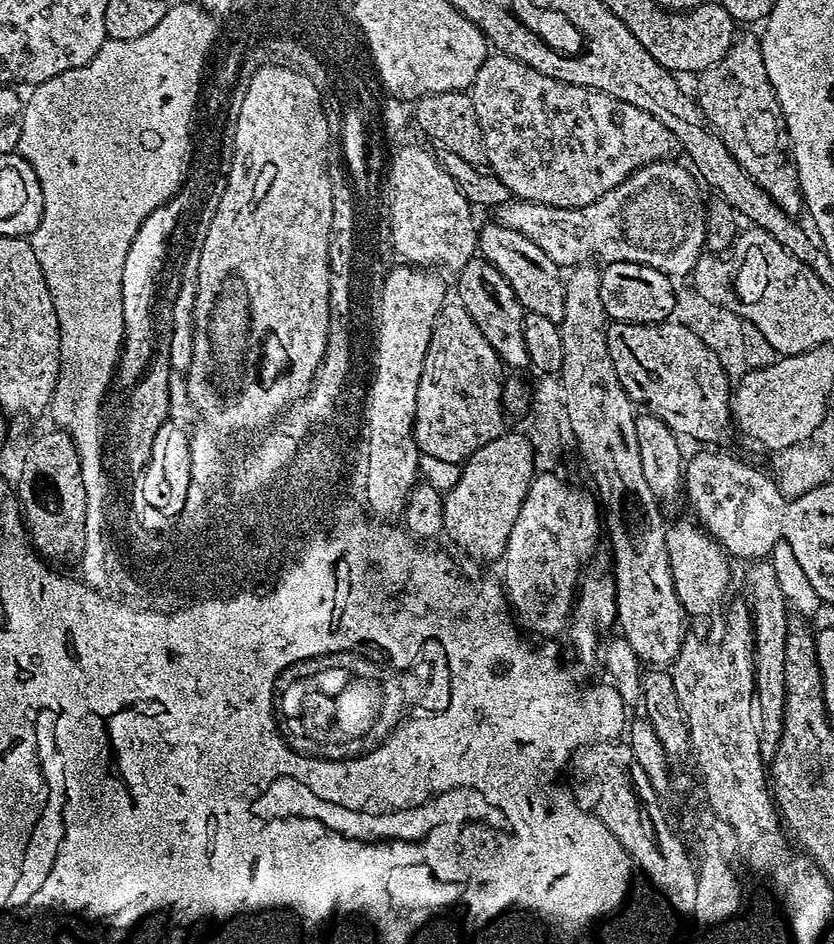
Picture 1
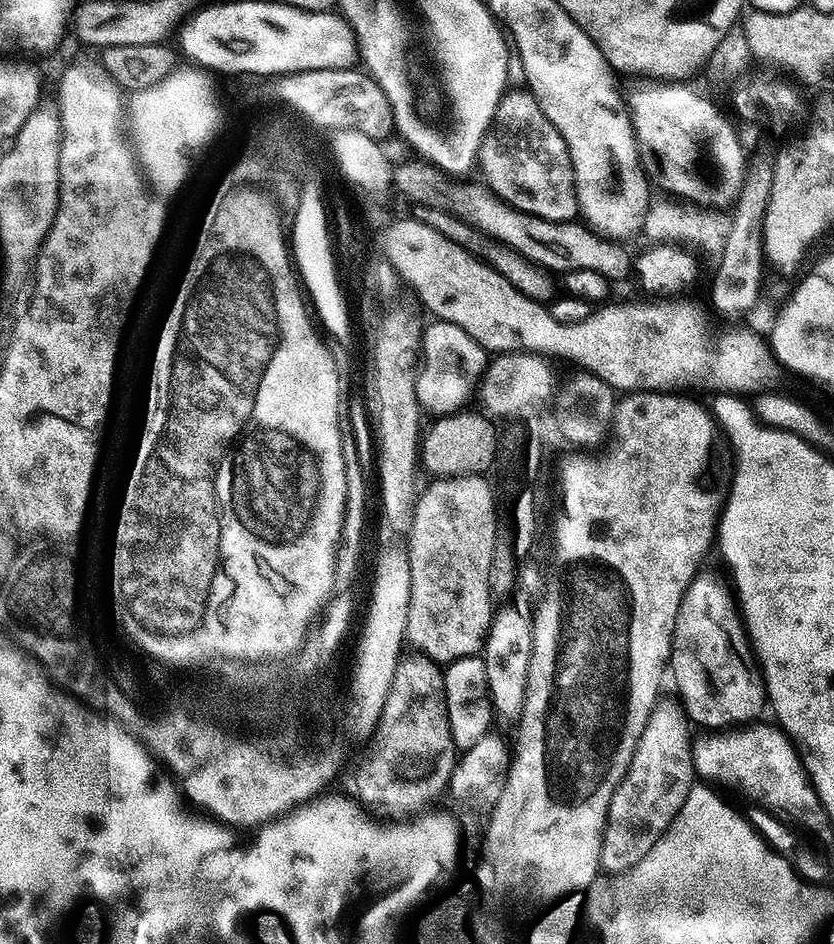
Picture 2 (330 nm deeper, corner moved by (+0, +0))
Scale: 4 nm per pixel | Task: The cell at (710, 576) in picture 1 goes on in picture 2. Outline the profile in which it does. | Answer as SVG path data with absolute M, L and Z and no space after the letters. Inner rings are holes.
M697 575L680 603L672 635L670 676L676 679L676 688L684 699L682 707L693 725L701 724L704 730L728 730L733 726L759 721L763 717L760 715L764 708L766 712L766 689L733 593L727 587L724 589L714 577L704 575Z

